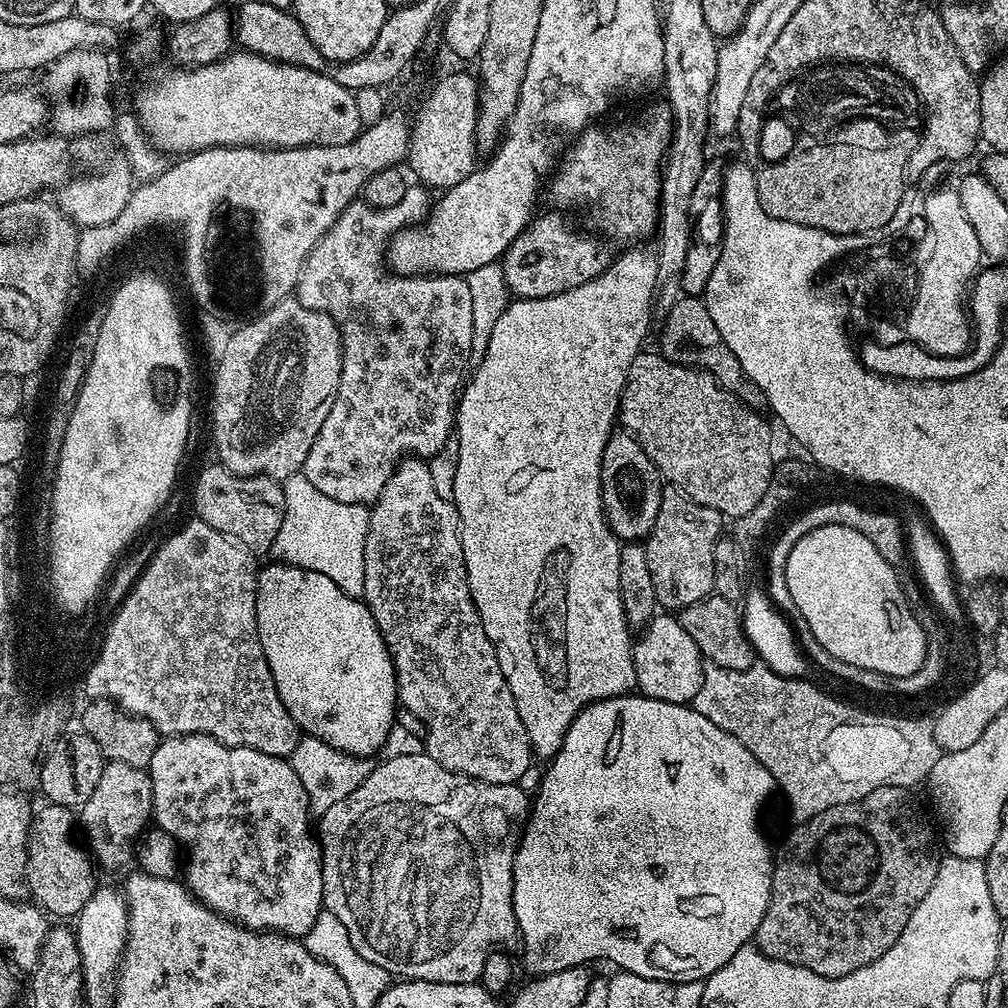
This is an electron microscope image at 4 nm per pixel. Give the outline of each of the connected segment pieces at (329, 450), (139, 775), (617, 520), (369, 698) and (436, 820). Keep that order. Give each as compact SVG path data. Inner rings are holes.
M416 182L406 190L406 198L398 202L398 206L389 208L371 208L363 199L353 200L350 206L330 226L330 230L321 239L318 246L306 258L302 274L296 283L295 299L302 302L310 310L318 310L327 314L338 326L340 341L342 342L342 378L338 382L338 394L334 398L334 406L330 406L330 414L326 414L326 422L322 422L322 430L318 430L318 438L314 438L314 446L310 446L310 454L306 454L306 462L302 474L326 498L334 498L334 502L347 504L362 504L371 506L376 503L378 494L382 494L382 486L396 470L396 465L405 458L431 458L443 450L446 442L453 435L456 418L456 405L458 393L462 388L462 377L465 375L464 367L470 364L472 354L472 335L474 334L474 308L470 306L470 286L467 279L462 276L397 276L395 272L386 267L386 249L389 240L395 232L423 221L430 211L429 189Z
M107 761L102 770L102 778L98 778L98 786L94 786L94 794L78 809L78 824L84 827L84 836L88 839L87 847L94 857L108 872L116 872L134 860L134 845L144 835L152 820L152 799L154 790L145 769L138 766L126 766L126 762Z
M613 431L602 454L602 506L610 530L622 542L640 542L658 518L662 477L642 446L627 432Z
M271 563L265 568L263 565L256 578L256 625L262 642L262 650L266 654L266 662L270 666L270 674L274 678L274 686L278 690L278 698L282 698L282 706L286 706L290 718L294 718L301 733L318 738L351 756L375 757L375 752L379 753L383 749L386 738L394 726L392 715L398 712L398 697L396 695L396 671L392 666L392 656L384 644L382 634L370 614L368 605L364 603L363 599L346 594L338 586L334 586L334 582L330 582L330 578L326 578L326 574L318 574L314 570L306 570L289 564Z
M410 754L410 755L409 755L409 756L407 756L407 757L406 757L406 758L384 758L384 759L381 759L381 761L382 761L382 762L381 762L381 764L379 764L379 763L377 763L377 764L376 764L376 765L375 765L375 767L373 767L373 769L372 769L372 772L371 772L371 773L370 773L370 774L369 774L369 776L368 776L368 777L366 777L366 778L365 778L365 779L364 779L364 781L363 781L363 782L362 782L362 786L358 786L358 790L354 790L354 791L353 791L353 792L351 792L351 793L350 793L350 794L349 794L349 796L347 796L347 797L346 797L346 798L342 798L342 802L337 802L337 803L336 803L336 805L334 805L334 806L330 806L330 810L326 810L326 811L325 811L325 812L324 812L324 813L323 813L323 814L322 814L322 815L321 815L321 816L320 816L320 817L319 817L319 820L320 820L320 828L319 828L319 824L318 824L318 839L319 839L319 841L320 841L320 857L321 857L321 858L322 858L322 890L323 890L323 891L324 891L324 908L325 908L325 909L327 909L327 911L329 911L329 912L332 912L332 913L333 913L333 914L334 914L334 918L338 918L338 922L342 922L342 926L346 926L346 934L350 934L350 942L354 942L354 950L358 950L358 954L359 954L359 955L360 955L360 956L361 956L361 957L362 957L362 958L366 958L366 962L367 962L367 963L368 963L368 964L373 964L373 965L374 965L374 966L382 966L382 970L386 970L386 971L387 971L387 972L388 972L388 975L389 975L389 977L392 977L392 978L403 978L403 979L405 979L405 980L425 980L425 981L426 981L426 982L442 982L442 983L443 983L443 984L475 984L475 983L477 983L477 981L479 981L479 978L480 978L480 975L481 975L481 974L482 974L482 966L483 966L483 965L484 965L484 963L485 963L485 962L486 962L486 958L487 958L487 957L488 957L488 956L489 956L489 955L490 955L490 953L491 953L491 952L493 952L493 951L494 951L494 950L496 950L496 949L499 949L499 948L500 948L500 947L501 947L501 946L504 946L504 945L500 945L500 944L508 944L508 943L510 943L510 942L511 942L511 940L513 940L513 941L515 941L515 940L516 940L516 939L517 939L517 936L518 936L518 933L517 933L517 930L516 930L516 919L515 919L515 918L514 918L514 902L513 902L513 901L512 901L512 891L513 891L513 890L514 890L514 858L515 858L515 857L516 857L516 845L517 845L517 843L518 843L518 828L515 828L515 826L514 826L514 825L512 825L512 820L511 820L511 818L510 818L510 817L508 817L508 812L507 812L507 810L506 810L506 809L504 809L504 808L524 808L524 809L527 809L527 808L528 808L528 807L529 807L529 804L530 804L530 796L529 796L529 793L528 793L528 796L527 796L527 794L526 794L526 793L524 793L524 792L523 792L523 790L522 790L522 789L520 789L520 787L521 787L521 785L520 785L520 784L519 784L519 783L514 783L514 784L491 784L491 783L490 783L490 782L482 782L482 781L481 781L481 780L475 780L475 779L474 779L474 778L470 778L470 777L469 777L469 776L463 776L463 775L462 775L462 774L458 774L458 773L457 773L457 772L451 772L451 771L450 771L450 770L446 770L446 769L445 769L445 768L443 768L443 767L442 767L442 766L438 766L438 762L434 762L434 758L430 758L430 757L429 757L429 756L428 756L428 755L427 755L427 754Z

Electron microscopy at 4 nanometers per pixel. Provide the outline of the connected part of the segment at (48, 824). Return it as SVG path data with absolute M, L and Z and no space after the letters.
M45 803L44 808L37 807L32 817L32 825L28 831L28 865L26 866L26 874L28 875L28 891L31 899L45 913L56 916L69 916L75 918L79 916L82 906L86 906L86 902L90 902L92 893L98 887L96 876L92 873L94 869L93 861L90 859L89 853L76 845L76 840L72 837L72 824L74 828L74 812L73 809L62 806L61 804Z

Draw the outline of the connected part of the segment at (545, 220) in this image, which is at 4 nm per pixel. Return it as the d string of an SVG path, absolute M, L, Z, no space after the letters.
M551 211L545 216L537 215L531 225L518 234L518 238L514 238L514 242L510 242L504 251L502 267L506 286L513 297L533 300L574 290L574 286L597 280L614 259L614 252L607 248L607 243L601 242L595 235L592 237L579 232L574 225L568 224L563 211Z

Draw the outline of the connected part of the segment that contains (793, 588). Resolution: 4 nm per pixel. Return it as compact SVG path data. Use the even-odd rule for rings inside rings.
M841 524L810 530L786 558L786 590L814 630L814 638L834 658L878 674L914 674L927 656L926 634L904 597L901 577L874 550L874 542Z

